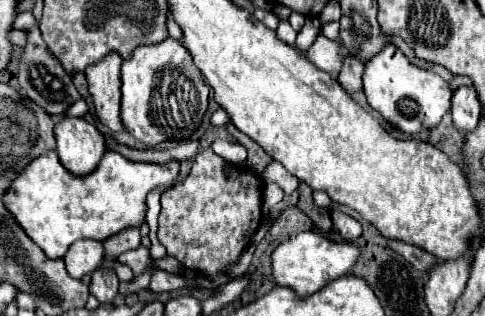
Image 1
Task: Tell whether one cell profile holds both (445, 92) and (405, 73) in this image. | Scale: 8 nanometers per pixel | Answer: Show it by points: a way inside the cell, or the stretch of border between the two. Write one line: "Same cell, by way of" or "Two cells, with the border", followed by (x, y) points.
Same cell, by way of (429, 94)

